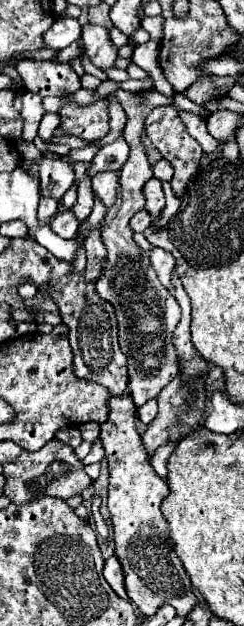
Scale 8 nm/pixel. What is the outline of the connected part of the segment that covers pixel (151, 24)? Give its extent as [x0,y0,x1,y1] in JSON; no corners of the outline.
[141,16,163,40]

